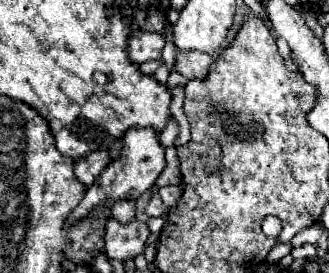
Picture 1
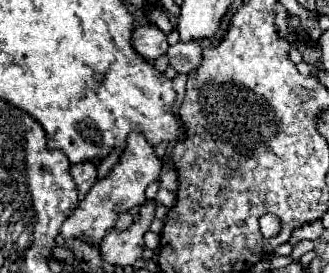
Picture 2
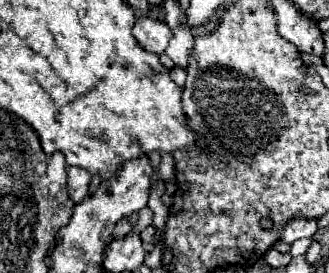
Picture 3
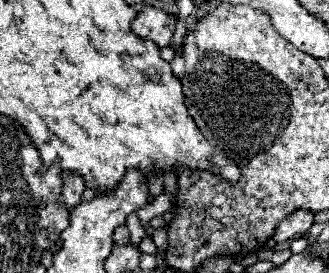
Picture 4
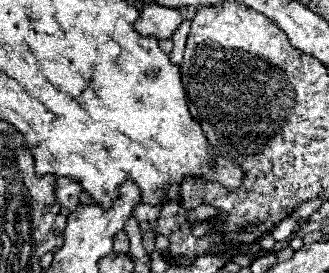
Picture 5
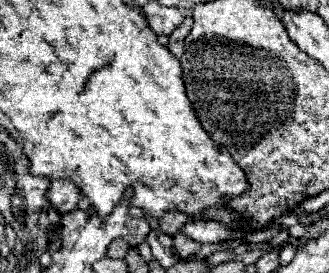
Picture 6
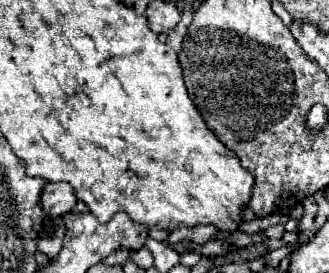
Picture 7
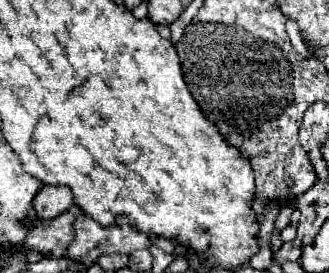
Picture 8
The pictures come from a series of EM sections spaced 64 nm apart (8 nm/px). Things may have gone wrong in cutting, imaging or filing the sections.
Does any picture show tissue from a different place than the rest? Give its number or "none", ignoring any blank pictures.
none

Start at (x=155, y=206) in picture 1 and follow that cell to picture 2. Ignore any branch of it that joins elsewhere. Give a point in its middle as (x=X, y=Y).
(x=123, y=247)

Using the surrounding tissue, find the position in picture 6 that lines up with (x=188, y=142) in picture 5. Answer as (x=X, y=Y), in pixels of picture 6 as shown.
(x=188, y=142)

